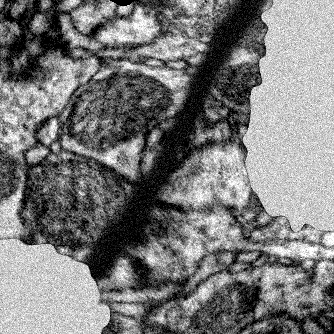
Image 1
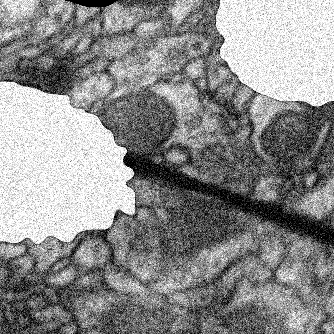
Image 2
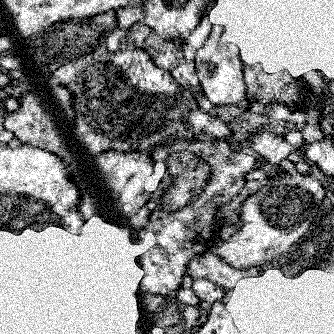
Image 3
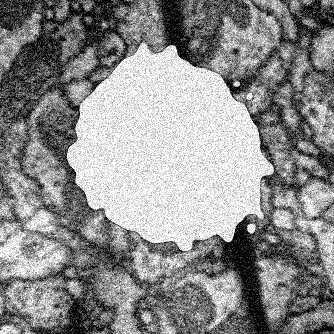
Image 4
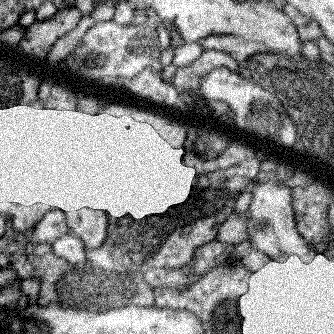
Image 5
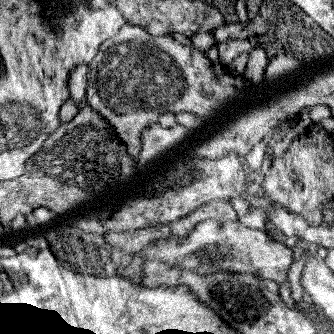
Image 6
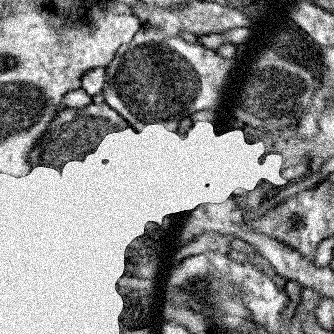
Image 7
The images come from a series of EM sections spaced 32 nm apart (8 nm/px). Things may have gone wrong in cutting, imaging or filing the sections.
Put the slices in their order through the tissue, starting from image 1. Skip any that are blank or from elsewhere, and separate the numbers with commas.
1, 7, 6, 2, 4, 3, 5

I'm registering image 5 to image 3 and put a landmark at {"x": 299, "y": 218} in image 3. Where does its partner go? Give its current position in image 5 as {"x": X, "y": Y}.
{"x": 273, "y": 108}

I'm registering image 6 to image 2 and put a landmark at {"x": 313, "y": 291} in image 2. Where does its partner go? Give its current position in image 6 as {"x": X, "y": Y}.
{"x": 278, "y": 239}

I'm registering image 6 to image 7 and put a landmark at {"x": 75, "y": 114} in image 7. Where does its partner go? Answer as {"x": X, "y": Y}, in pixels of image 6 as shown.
{"x": 64, "y": 130}

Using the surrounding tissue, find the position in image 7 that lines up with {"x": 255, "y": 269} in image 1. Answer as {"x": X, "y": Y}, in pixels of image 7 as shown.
{"x": 249, "y": 266}

